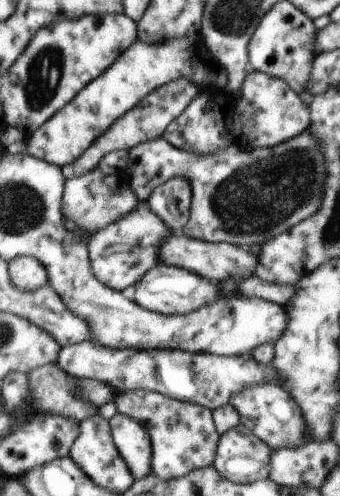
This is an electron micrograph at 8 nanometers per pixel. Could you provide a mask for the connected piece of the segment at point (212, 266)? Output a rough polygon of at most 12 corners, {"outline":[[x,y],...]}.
{"outline":[[172,233],[161,262],[212,282],[248,280],[258,259],[243,246]]}

